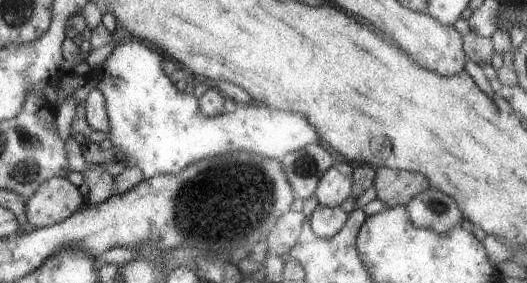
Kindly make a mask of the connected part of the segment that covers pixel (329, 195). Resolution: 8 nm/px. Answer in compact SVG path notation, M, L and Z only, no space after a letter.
M347 161L333 163L321 177L312 193L317 203L335 207L340 206L352 190L352 168Z

